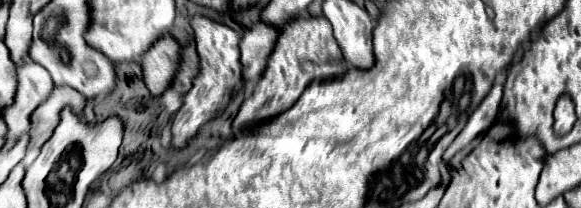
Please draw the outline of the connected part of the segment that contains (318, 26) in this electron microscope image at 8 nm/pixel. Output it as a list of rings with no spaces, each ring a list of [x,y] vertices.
[[[311,16],[311,18],[293,18],[291,22],[283,24],[279,38],[275,40],[275,50],[271,52],[269,64],[257,82],[253,94],[243,100],[235,120],[233,130],[235,134],[241,132],[247,126],[253,126],[253,122],[263,122],[267,118],[273,118],[275,114],[281,114],[283,110],[291,108],[297,98],[303,94],[303,90],[313,80],[325,80],[339,76],[347,70],[347,60],[343,58],[343,52],[339,50],[339,44],[335,42],[331,24],[323,16]]]

